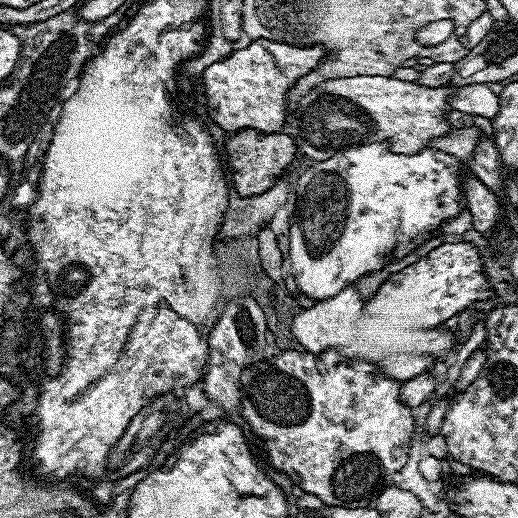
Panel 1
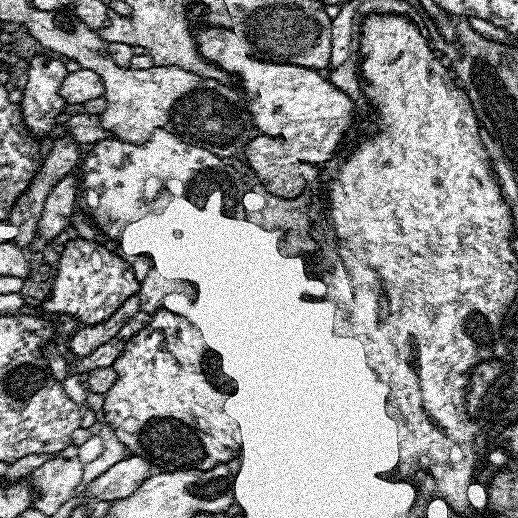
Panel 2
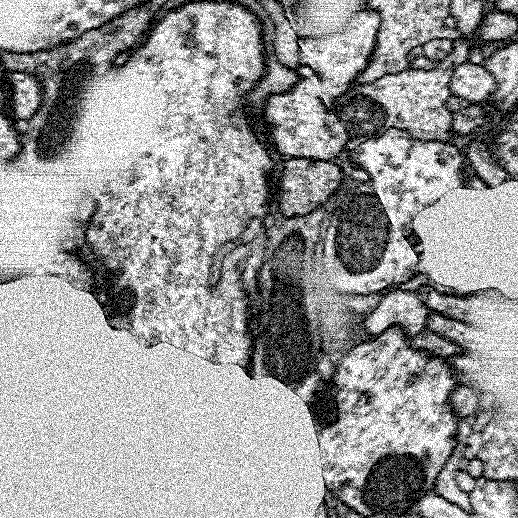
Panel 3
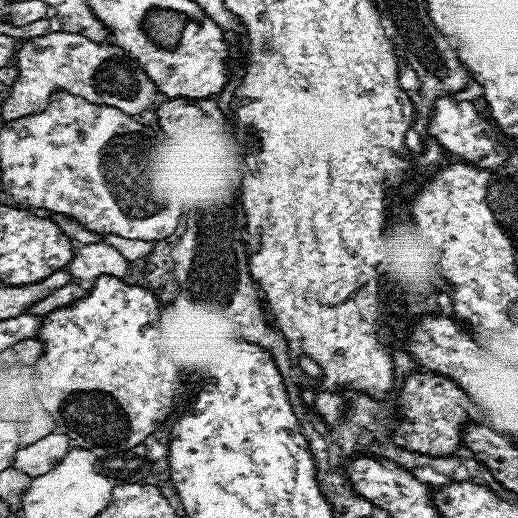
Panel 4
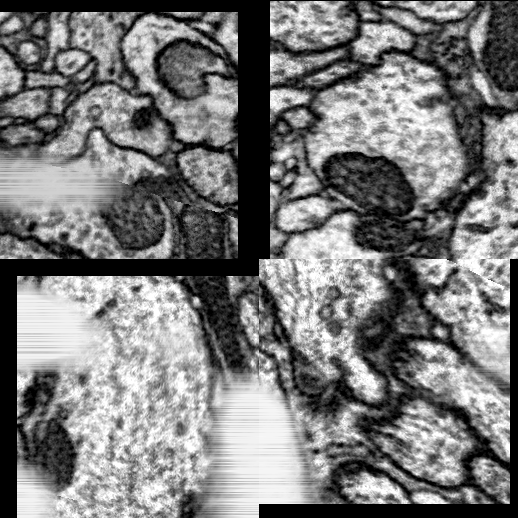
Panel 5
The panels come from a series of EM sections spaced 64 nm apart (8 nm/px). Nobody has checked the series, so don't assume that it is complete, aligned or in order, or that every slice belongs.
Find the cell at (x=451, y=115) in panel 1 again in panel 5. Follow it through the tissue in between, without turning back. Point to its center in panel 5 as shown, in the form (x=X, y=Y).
(x=49, y=123)

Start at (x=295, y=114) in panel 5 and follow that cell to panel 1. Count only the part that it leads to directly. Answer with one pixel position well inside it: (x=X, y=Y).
(x=416, y=391)

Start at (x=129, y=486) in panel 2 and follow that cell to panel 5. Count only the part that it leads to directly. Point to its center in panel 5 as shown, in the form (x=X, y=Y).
(x=307, y=212)

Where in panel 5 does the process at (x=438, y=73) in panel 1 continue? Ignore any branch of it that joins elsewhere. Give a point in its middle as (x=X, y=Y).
(x=68, y=64)

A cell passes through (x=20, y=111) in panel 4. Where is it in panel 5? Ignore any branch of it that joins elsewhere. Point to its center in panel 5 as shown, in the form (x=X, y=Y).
(x=127, y=121)

